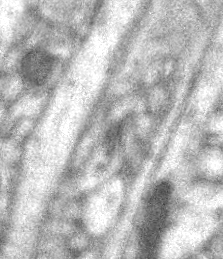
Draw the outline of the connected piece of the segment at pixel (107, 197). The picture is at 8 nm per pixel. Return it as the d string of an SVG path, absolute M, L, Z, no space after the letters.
M120 173L82 198L81 227L94 242L103 240L116 224L124 207L126 188Z

